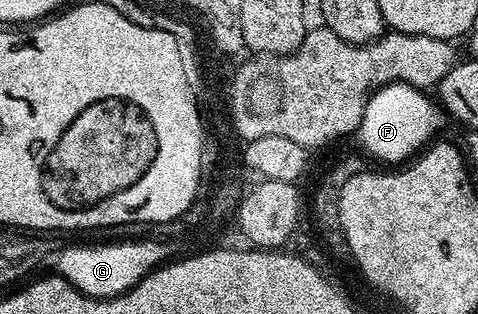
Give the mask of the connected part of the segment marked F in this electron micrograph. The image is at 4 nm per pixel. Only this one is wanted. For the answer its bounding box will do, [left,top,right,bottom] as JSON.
[357,83,447,165]

